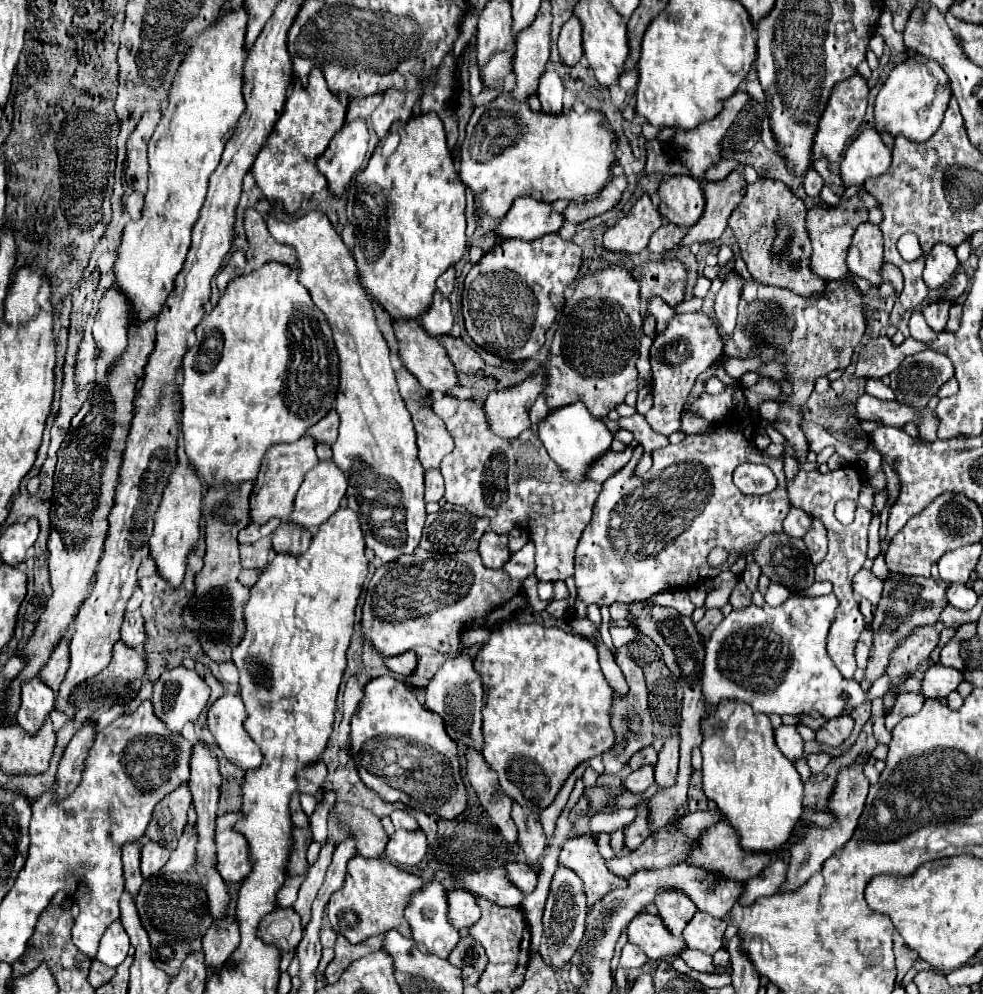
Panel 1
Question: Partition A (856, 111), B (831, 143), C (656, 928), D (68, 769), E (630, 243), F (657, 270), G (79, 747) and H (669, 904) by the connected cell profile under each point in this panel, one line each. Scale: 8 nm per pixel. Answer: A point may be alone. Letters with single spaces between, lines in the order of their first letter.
A B
C
D G
E
F
H

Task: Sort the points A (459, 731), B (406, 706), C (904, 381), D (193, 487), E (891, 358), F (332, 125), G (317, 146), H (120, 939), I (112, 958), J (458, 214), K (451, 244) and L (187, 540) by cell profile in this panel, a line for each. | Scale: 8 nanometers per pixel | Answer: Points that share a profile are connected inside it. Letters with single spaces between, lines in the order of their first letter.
A
B
C
D L
E
F G
H I
J K

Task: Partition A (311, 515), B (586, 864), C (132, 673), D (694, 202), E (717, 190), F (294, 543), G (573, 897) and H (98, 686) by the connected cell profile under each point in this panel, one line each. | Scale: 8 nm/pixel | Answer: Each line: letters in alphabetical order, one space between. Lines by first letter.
A
B
C H
D
E
F
G

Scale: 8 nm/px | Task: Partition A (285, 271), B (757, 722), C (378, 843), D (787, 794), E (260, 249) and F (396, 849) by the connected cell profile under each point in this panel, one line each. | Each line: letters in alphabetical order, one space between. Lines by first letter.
A
B D
C
E
F

